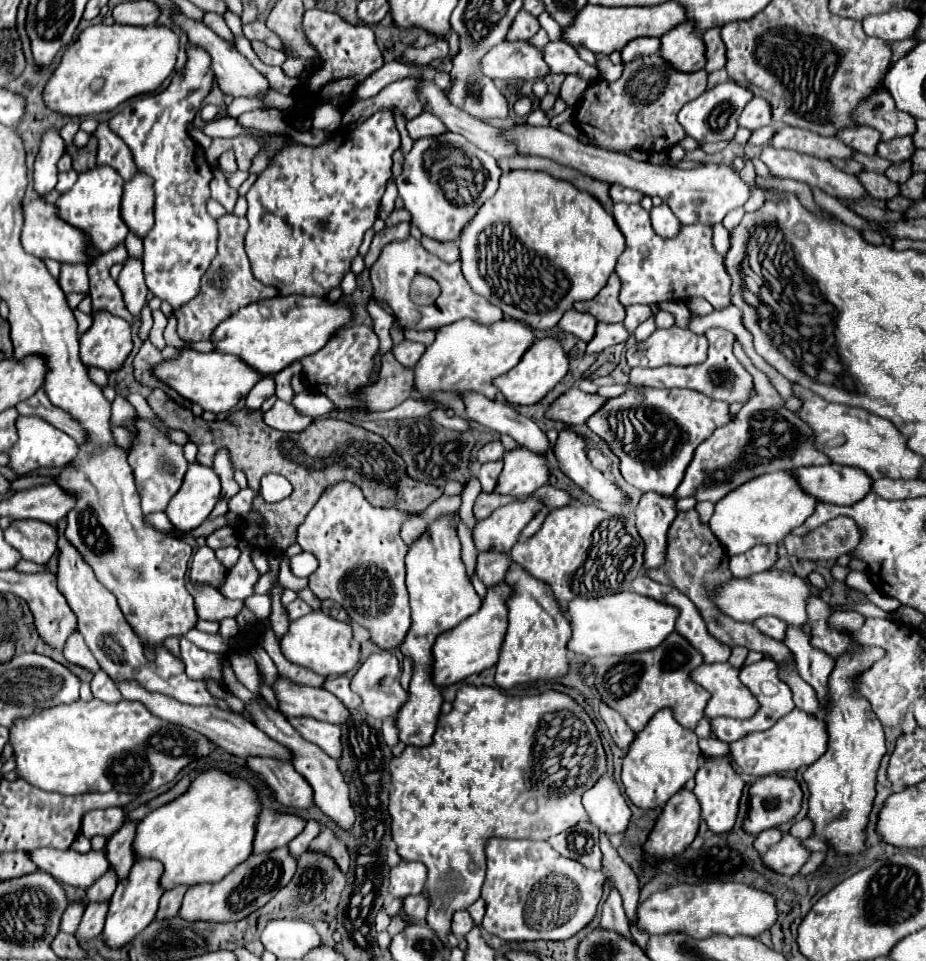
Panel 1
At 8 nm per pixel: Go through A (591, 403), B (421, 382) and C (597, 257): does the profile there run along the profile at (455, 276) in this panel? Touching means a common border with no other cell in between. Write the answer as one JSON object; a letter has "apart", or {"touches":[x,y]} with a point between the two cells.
{"A":"apart","B":{"touches":[472,320]},"C":{"touches":[476,291]}}

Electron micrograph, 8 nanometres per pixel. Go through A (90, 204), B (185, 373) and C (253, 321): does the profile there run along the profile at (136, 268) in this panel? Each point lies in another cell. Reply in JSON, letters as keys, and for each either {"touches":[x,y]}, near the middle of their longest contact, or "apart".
{"A":"apart","B":"apart","C":"apart"}

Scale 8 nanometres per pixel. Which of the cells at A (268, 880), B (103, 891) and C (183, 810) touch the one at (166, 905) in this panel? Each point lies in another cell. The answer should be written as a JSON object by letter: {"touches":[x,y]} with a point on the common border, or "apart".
{"A":{"touches":[181,901]},"B":"apart","C":{"touches":[176,886]}}

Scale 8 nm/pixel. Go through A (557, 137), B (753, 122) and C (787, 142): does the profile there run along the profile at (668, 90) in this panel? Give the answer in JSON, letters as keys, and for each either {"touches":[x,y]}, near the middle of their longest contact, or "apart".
{"A":{"touches":[607,148]},"B":"apart","C":"apart"}

